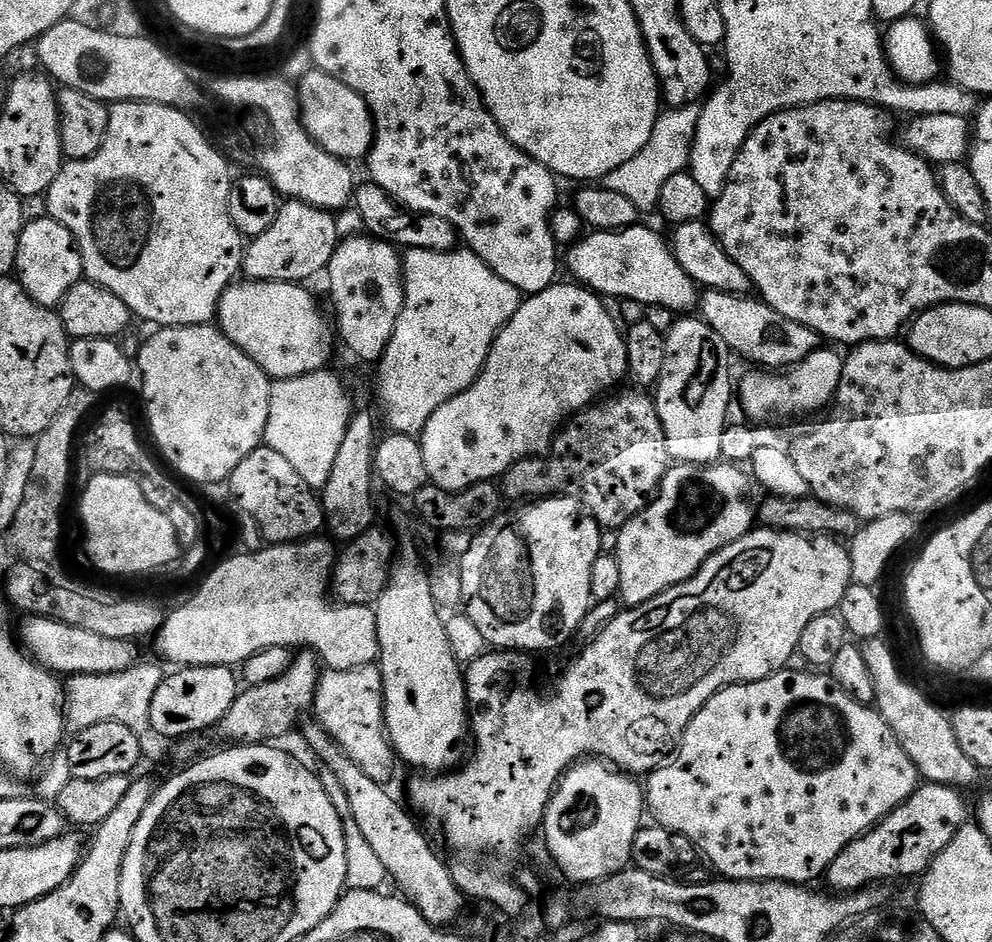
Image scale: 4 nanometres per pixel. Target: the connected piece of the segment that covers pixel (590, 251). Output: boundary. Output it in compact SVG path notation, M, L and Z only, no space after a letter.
M644 227L585 235L567 249L569 270L583 287L601 297L618 296L647 306L666 306L677 314L691 313L688 311L698 304L698 285L682 270L669 241L665 237L663 240L654 229Z

